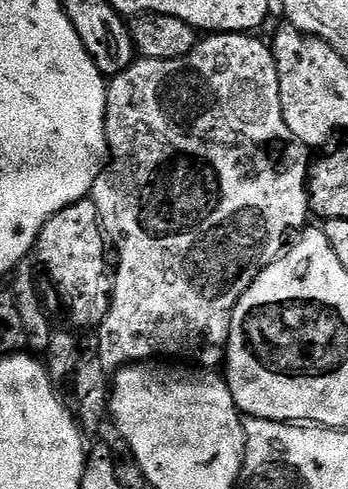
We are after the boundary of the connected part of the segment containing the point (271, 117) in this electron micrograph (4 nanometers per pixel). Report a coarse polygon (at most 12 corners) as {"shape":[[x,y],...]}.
{"shape":[[275,55],[107,82],[108,371],[227,361],[308,225]]}

